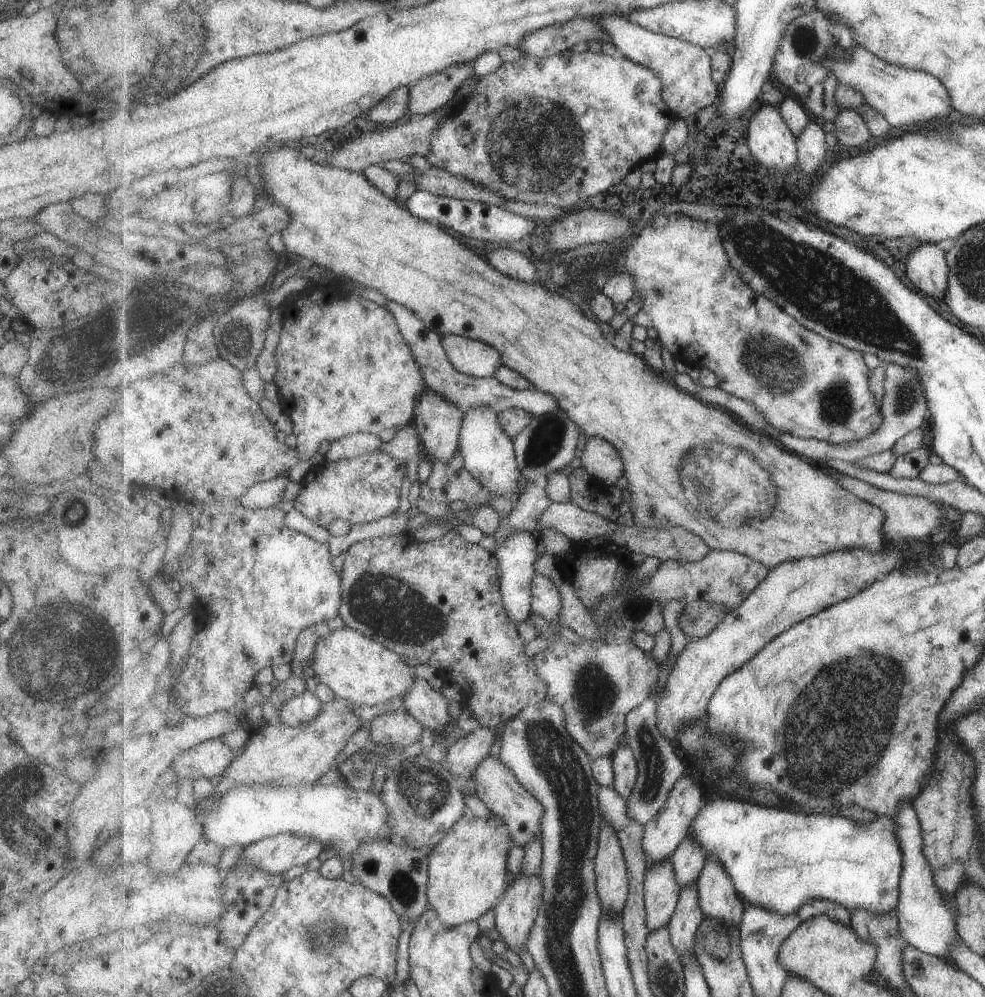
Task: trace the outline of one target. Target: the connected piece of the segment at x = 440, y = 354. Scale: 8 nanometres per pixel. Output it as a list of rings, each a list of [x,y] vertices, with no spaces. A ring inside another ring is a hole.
[[[387,300],[385,306],[398,319],[399,328],[402,330],[407,344],[414,352],[417,362],[422,367],[426,378],[426,386],[445,396],[451,403],[455,403],[463,409],[464,412],[471,411],[477,407],[489,407],[500,413],[508,408],[517,407],[529,411],[536,417],[545,416],[548,412],[559,408],[560,404],[552,394],[540,391],[535,386],[520,391],[503,384],[497,377],[474,377],[467,373],[462,373],[450,361],[447,351],[444,350],[441,335],[431,330],[418,314],[415,314],[415,312],[397,301]]]

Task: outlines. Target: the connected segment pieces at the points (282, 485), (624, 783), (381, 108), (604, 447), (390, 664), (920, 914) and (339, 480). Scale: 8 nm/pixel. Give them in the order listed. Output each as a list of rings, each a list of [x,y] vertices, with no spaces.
[[[289,473],[281,474],[277,478],[265,480],[265,482],[257,482],[243,496],[239,497],[239,502],[242,502],[245,508],[251,509],[271,507],[283,499],[289,482],[291,482]]]
[[[621,745],[615,750],[612,758],[616,774],[615,789],[628,798],[635,788],[640,773],[634,750],[630,745]]]
[[[402,86],[392,90],[391,94],[376,104],[365,117],[382,126],[402,122],[409,116],[410,90],[410,86]]]
[[[590,437],[581,456],[584,466],[591,476],[607,486],[625,474],[625,460],[618,448],[608,440],[601,437]]]
[[[344,626],[318,641],[312,668],[321,682],[332,688],[339,699],[353,706],[379,706],[404,694],[413,686],[413,668],[402,656],[385,648],[380,642]]]
[[[903,801],[899,805],[898,813],[891,818],[896,822],[896,835],[904,854],[898,904],[901,934],[911,947],[918,948],[925,954],[940,959],[944,956],[947,959],[948,950],[952,950],[952,946],[959,942],[956,934],[956,916],[953,916],[942,903],[941,894],[933,882],[932,868],[923,856],[923,827],[914,803]]]
[[[381,449],[338,461],[325,459],[312,467],[300,482],[302,487],[299,496],[292,502],[293,508],[322,527],[339,518],[350,525],[370,523],[393,515],[401,506],[405,474],[407,464]]]

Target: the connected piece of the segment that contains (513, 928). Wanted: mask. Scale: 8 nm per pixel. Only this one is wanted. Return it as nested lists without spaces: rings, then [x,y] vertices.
[[[541,874],[517,875],[508,885],[501,902],[493,908],[495,912],[495,928],[505,940],[508,948],[517,952],[528,946],[528,936],[537,920],[541,905],[543,904],[544,882]]]

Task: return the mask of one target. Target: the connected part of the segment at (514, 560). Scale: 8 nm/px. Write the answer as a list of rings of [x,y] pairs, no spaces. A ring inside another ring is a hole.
[[[515,531],[509,535],[504,543],[496,550],[495,555],[499,561],[502,597],[510,617],[519,624],[531,618],[533,594],[532,582],[536,575],[535,563],[540,555],[537,553],[537,540],[531,531]]]

